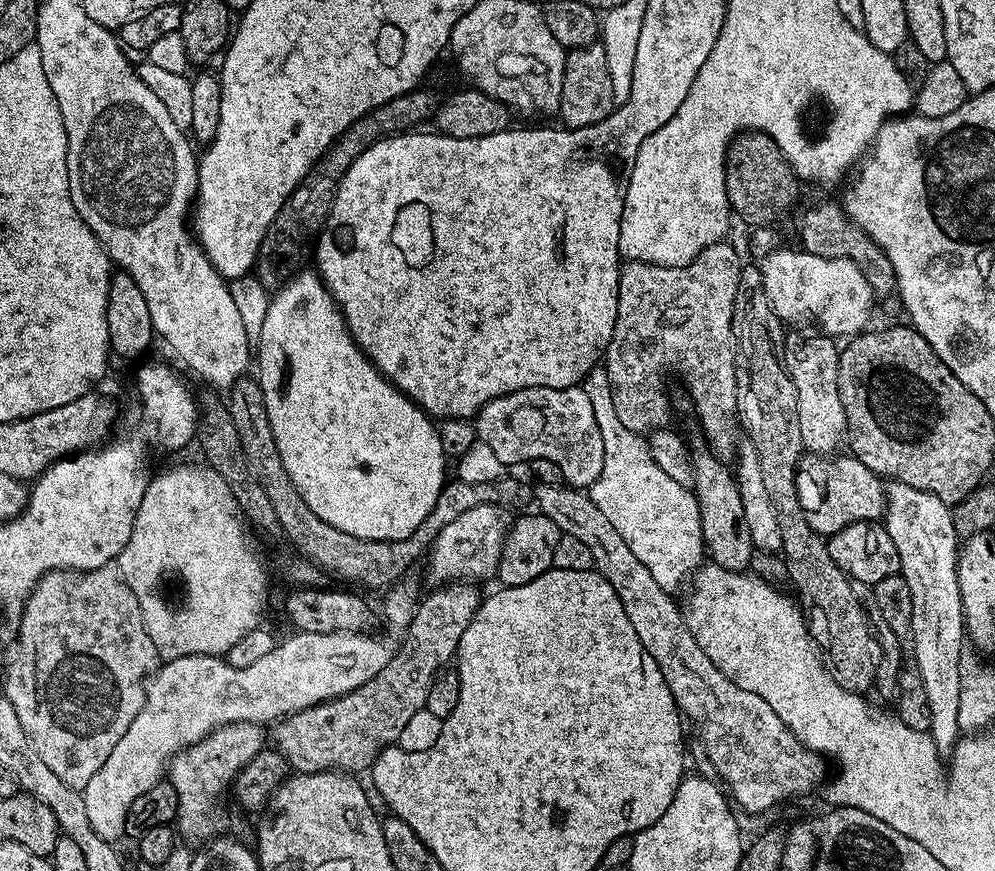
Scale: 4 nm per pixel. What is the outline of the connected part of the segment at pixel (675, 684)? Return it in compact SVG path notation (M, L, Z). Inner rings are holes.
M536 484L534 504L540 507L537 508L539 515L550 518L550 522L554 522L554 526L558 526L561 533L574 534L574 538L590 546L590 554L594 554L596 563L595 571L604 576L610 586L614 586L614 594L618 594L618 602L622 602L622 610L626 610L626 618L630 618L630 626L634 626L638 642L642 642L650 658L658 662L658 670L662 670L662 678L666 678L666 686L670 686L670 694L680 709L681 717L688 719L689 716L692 719L696 736L700 739L713 770L717 772L715 775L737 805L740 803L748 812L764 812L791 796L800 796L803 792L810 791L816 783L819 785L825 779L825 757L818 752L812 752L801 740L794 738L786 722L782 722L782 718L778 718L778 714L770 710L770 705L764 699L758 698L758 694L750 694L750 690L734 686L734 682L730 682L730 678L726 678L726 674L722 674L722 670L718 670L718 666L714 666L714 662L710 662L710 658L702 654L702 646L694 642L694 634L690 634L686 626L681 605L672 601L673 593L667 592L665 588L658 586L658 582L654 582L654 574L650 574L650 570L646 570L646 566L638 562L630 546L626 546L622 534L618 534L618 529L608 521L606 514L602 514L602 510L594 506L587 491L564 484Z

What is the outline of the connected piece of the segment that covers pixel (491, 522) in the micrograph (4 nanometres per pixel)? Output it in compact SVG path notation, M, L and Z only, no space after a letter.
M487 504L474 506L474 510L466 510L466 514L459 516L455 522L449 522L442 534L438 534L426 556L428 576L433 580L431 583L439 586L453 582L481 582L480 580L493 579L513 519L513 513L509 509L500 504Z

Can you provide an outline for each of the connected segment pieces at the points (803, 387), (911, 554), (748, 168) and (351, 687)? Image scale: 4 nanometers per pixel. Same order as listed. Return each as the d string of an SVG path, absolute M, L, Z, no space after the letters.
M796 326L796 328L787 333L784 338L784 361L788 367L788 373L790 378L794 382L794 390L798 394L798 426L802 430L802 442L804 443L805 449L812 454L832 454L837 451L836 448L839 444L842 444L842 441L846 436L846 414L842 410L842 398L838 394L838 362L840 361L840 353L838 351L838 344L833 337L829 336L827 332L821 330L816 326Z
M891 481L886 488L886 507L882 517L884 529L890 534L890 542L894 542L894 550L898 550L900 559L899 575L904 577L910 590L912 603L912 656L916 659L915 671L920 673L922 690L926 690L926 702L930 706L930 735L936 744L937 752L951 753L956 741L962 733L958 726L958 694L960 693L960 659L966 655L966 633L964 630L964 611L962 610L962 594L958 590L958 535L953 520L953 509L942 498L930 494L926 490L918 490L914 486L906 486L906 482Z
M741 132L728 145L728 157L724 163L726 194L731 211L736 212L748 226L772 226L779 216L784 216L796 204L800 196L801 181L788 159L764 132Z
M407 580L397 582L387 589L388 597L384 600L384 624L388 627L388 632L382 633L381 636L372 636L373 634L368 632L342 634L296 632L289 640L281 639L276 648L270 650L270 654L265 654L258 662L241 668L230 666L227 659L218 656L183 656L163 661L147 681L144 689L144 705L142 710L138 710L134 722L130 722L130 730L122 734L122 739L119 740L118 746L114 746L110 758L102 762L98 774L94 774L94 778L90 778L90 782L86 782L86 786L82 789L86 814L98 838L119 841L119 836L125 835L126 814L130 814L130 806L134 798L146 794L150 786L161 783L173 759L185 748L197 744L214 730L234 722L268 726L285 716L291 716L293 712L301 712L316 704L323 704L325 700L336 700L339 696L345 696L348 692L358 690L358 686L370 682L370 678L374 678L374 674L378 674L378 670L382 670L386 662L394 658L401 640L404 639L404 632L416 613L418 603L416 584L412 580Z

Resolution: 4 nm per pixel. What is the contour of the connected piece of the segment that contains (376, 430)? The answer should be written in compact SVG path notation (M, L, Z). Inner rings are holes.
M309 270L308 273L297 274L287 280L281 288L275 289L269 299L266 318L262 322L262 334L258 341L260 347L260 373L258 379L260 389L266 398L266 418L270 418L270 430L274 430L274 442L278 445L278 454L282 458L282 466L286 466L286 474L290 474L290 482L298 486L298 494L306 501L306 506L322 518L322 522L330 522L338 530L346 530L346 534L354 534L354 538L367 540L397 540L414 534L416 525L434 510L434 502L438 502L438 494L444 489L444 440L435 428L433 417L429 416L413 402L409 396L398 391L376 367L369 362L368 356L357 346L352 335L348 333L348 324L341 314L340 308L329 294L328 288L320 279L319 272Z

